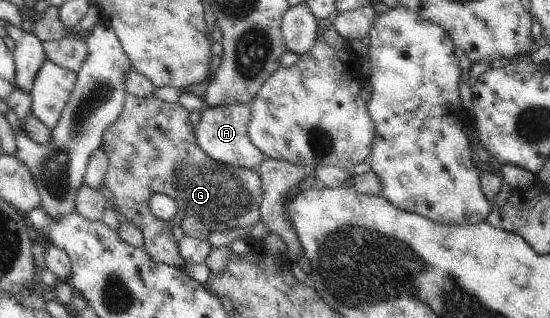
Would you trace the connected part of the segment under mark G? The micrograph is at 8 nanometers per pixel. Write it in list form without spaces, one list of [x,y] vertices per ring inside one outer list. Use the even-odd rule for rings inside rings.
[[[127,93],[124,107],[117,122],[114,122],[103,137],[102,147],[107,151],[109,166],[104,178],[104,186],[109,188],[116,198],[116,210],[125,215],[144,236],[143,248],[155,262],[172,267],[184,268],[185,260],[178,253],[173,228],[180,226],[185,217],[199,218],[213,231],[228,231],[235,227],[252,228],[260,220],[260,204],[263,200],[262,180],[257,170],[234,167],[232,171],[223,170],[225,165],[214,161],[200,146],[195,127],[189,122],[189,110],[179,103],[167,102],[159,97],[143,98]],[[153,194],[167,194],[177,202],[178,210],[173,220],[158,220],[149,211],[148,202]]]

